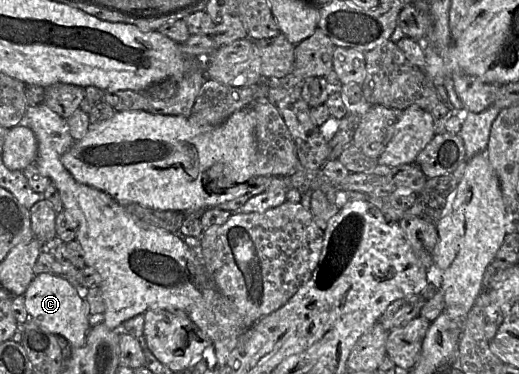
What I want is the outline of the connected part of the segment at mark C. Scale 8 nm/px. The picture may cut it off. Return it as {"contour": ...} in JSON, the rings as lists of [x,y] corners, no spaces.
{"contour":[[[49,273],[36,275],[25,292],[24,306],[30,319],[45,331],[66,338],[71,349],[85,344],[91,313],[86,300],[67,280]]]}

